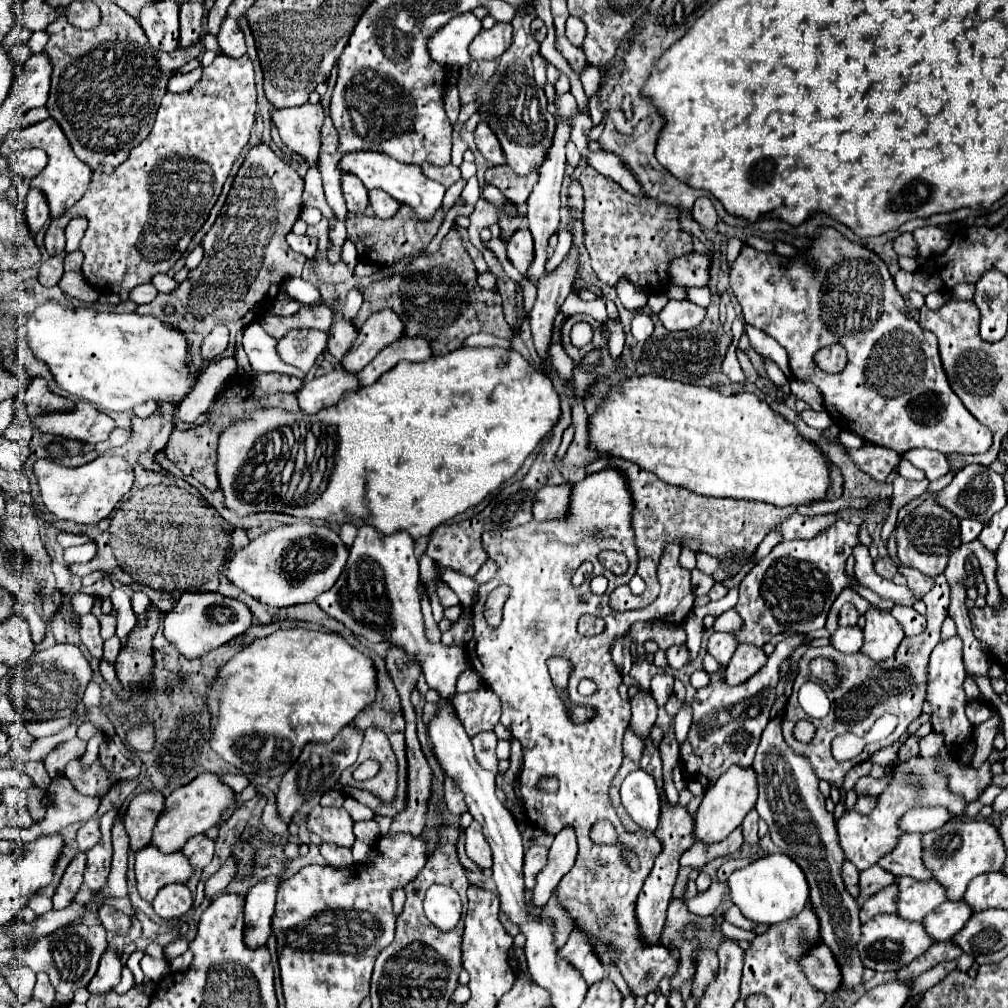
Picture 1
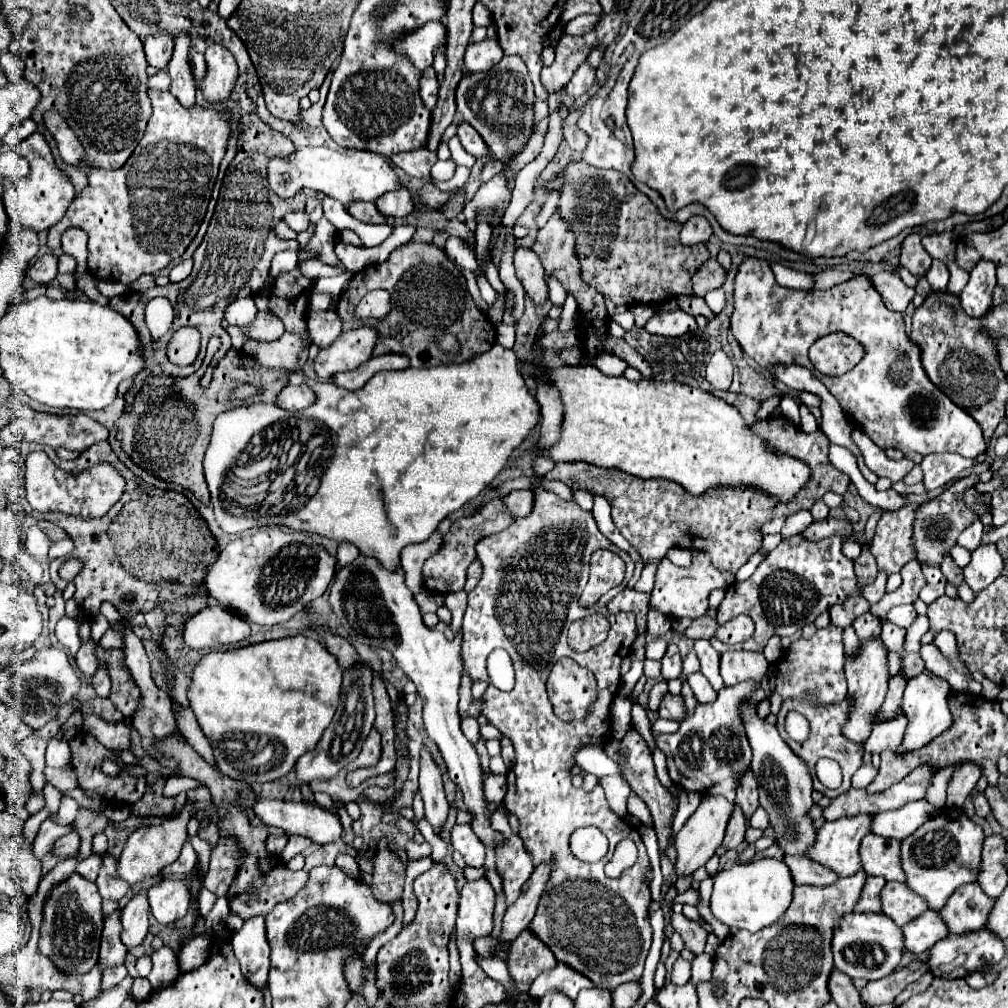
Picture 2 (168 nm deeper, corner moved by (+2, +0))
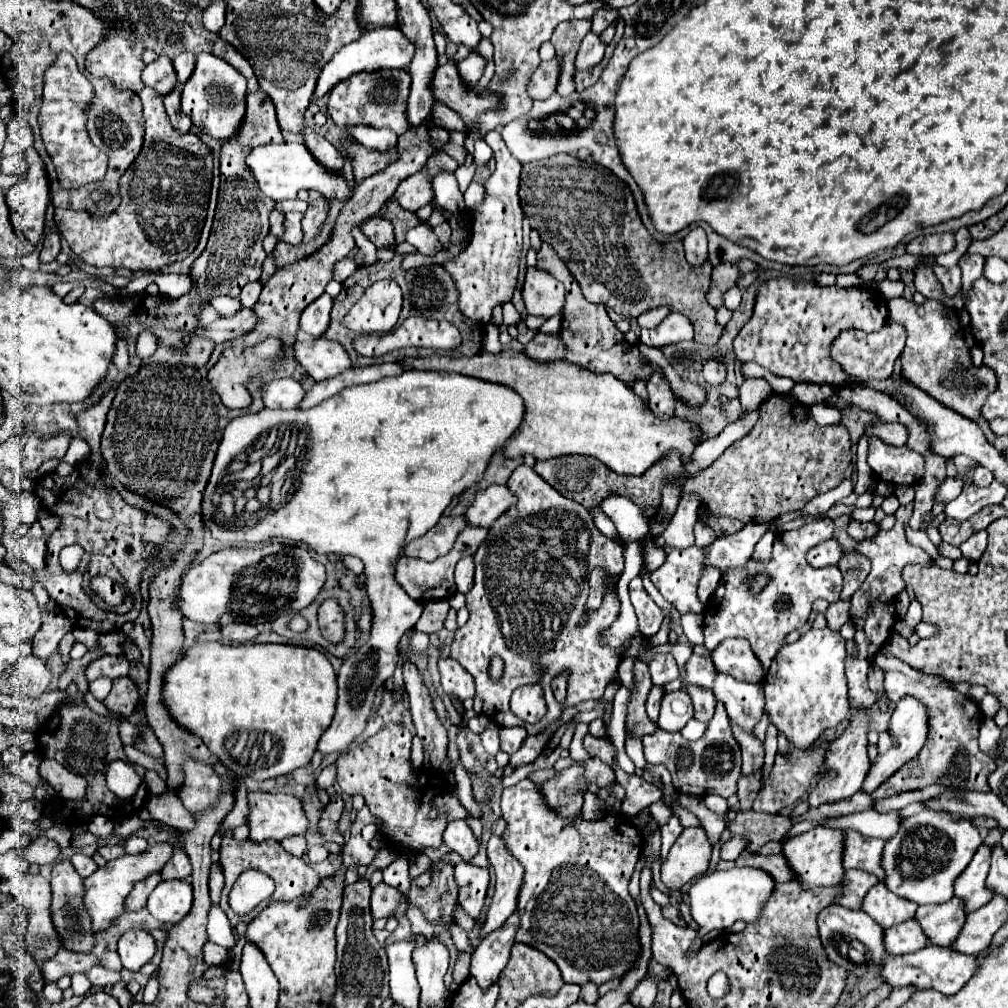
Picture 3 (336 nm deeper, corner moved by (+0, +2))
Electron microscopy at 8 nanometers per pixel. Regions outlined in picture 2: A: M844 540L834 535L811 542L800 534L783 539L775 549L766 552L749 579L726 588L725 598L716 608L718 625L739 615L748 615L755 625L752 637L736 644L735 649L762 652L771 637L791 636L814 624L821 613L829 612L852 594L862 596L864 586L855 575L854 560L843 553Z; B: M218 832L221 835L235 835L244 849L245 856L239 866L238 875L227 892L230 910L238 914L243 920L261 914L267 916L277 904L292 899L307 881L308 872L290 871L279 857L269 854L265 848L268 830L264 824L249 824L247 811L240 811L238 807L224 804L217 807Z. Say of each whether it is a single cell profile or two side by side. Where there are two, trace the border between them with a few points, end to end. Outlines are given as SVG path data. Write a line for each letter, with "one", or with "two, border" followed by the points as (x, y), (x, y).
A: one
B: one

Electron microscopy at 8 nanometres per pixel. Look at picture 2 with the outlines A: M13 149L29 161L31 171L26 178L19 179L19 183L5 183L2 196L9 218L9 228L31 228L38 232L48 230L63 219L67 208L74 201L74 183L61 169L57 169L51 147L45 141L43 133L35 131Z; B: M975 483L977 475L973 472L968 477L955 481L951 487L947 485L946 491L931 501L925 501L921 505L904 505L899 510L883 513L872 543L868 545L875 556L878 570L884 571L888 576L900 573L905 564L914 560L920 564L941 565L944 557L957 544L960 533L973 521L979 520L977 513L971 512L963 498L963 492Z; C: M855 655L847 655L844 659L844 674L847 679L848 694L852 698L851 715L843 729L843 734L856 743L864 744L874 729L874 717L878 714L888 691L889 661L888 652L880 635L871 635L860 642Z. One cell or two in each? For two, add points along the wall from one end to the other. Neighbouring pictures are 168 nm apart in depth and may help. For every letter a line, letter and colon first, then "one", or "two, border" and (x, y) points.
A: one
B: two, border (918, 506), (913, 511), (910, 536), (916, 559)
C: one

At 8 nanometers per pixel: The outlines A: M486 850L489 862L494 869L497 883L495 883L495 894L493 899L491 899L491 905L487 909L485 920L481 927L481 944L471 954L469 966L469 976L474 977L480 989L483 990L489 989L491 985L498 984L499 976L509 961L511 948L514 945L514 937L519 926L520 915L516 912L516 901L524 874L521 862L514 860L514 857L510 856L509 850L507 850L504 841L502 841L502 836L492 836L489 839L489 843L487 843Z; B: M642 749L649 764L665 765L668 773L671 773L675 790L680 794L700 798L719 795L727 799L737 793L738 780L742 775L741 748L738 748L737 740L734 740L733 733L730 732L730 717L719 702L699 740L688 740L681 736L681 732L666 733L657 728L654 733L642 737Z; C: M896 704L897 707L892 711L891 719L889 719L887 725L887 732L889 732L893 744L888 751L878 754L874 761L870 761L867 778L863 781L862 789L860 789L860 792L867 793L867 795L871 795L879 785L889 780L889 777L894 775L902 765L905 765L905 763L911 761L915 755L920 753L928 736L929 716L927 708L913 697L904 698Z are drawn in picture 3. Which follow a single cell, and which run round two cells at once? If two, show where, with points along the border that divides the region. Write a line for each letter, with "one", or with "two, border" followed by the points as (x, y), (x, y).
A: two, border (516, 912), (513, 912), (501, 926), (482, 938)
B: one
C: one

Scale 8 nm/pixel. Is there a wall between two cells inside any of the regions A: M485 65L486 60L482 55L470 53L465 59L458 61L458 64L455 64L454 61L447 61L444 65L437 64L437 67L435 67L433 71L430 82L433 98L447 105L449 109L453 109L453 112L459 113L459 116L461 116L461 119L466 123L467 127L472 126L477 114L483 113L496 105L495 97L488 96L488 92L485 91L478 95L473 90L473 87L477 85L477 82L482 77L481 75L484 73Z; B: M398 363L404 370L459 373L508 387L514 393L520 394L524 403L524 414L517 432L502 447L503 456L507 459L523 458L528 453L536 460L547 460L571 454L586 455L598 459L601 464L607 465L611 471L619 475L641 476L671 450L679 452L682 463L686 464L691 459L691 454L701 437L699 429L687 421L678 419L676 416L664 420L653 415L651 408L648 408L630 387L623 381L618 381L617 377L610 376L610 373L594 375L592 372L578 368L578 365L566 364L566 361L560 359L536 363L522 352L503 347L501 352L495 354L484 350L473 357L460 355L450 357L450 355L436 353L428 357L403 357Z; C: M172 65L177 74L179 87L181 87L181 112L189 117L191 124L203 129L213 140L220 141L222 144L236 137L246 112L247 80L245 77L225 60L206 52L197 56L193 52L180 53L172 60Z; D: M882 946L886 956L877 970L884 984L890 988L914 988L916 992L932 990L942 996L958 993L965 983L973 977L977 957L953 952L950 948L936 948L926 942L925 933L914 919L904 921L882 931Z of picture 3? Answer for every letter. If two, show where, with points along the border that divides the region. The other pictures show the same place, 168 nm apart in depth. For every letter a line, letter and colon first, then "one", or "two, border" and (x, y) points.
A: two, border (456, 64), (456, 71), (460, 81), (467, 89), (472, 90)
B: one
C: two, border (196, 56), (192, 73), (180, 86)
D: two, border (927, 943), (914, 952), (886, 955)

